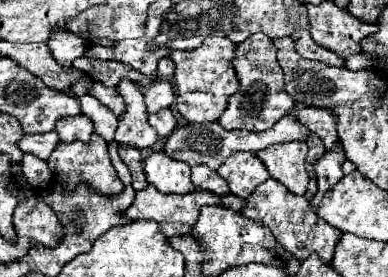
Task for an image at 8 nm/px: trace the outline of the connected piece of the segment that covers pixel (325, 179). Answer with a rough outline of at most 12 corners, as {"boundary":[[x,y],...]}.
{"boundary":[[340,144],[326,150],[314,164],[318,194],[310,200],[320,204],[326,190],[342,180],[346,160]]}

